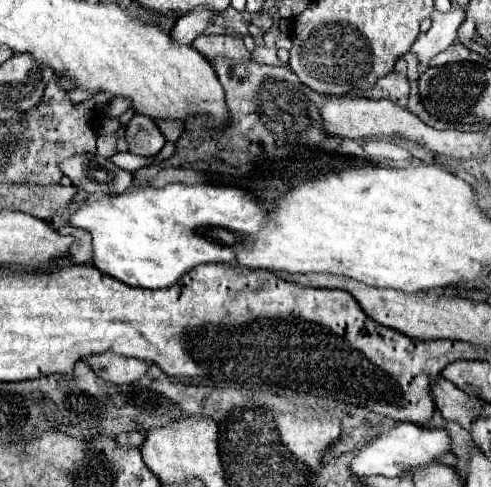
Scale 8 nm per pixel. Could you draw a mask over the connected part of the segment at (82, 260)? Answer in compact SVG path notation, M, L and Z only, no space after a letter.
M62 226L58 230L58 234L70 234L74 236L74 242L68 250L68 258L74 262L74 264L88 264L92 260L92 244L90 244L90 236L86 230L80 230L80 228L72 228L72 226Z

